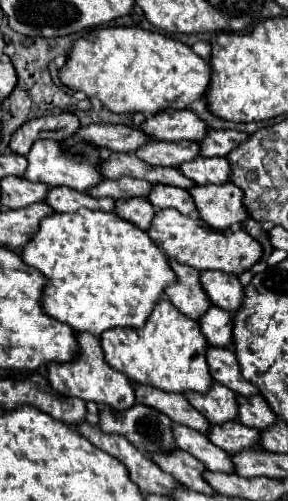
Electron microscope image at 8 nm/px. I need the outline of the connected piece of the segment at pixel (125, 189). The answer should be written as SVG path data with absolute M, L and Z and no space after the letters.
M103 179L103 183L91 187L87 193L93 197L113 197L113 199L129 199L129 197L149 197L153 191L153 183L139 179Z

